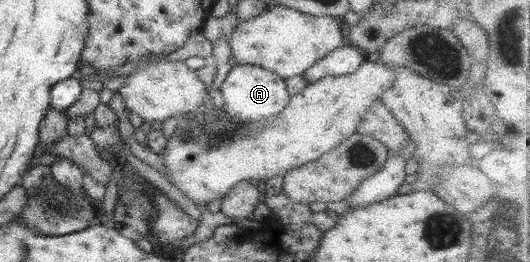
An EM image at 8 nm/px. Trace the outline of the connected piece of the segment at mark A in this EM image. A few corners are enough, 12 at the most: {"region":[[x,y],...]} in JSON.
{"region":[[235,65],[220,91],[223,112],[242,122],[278,116],[286,80]]}

